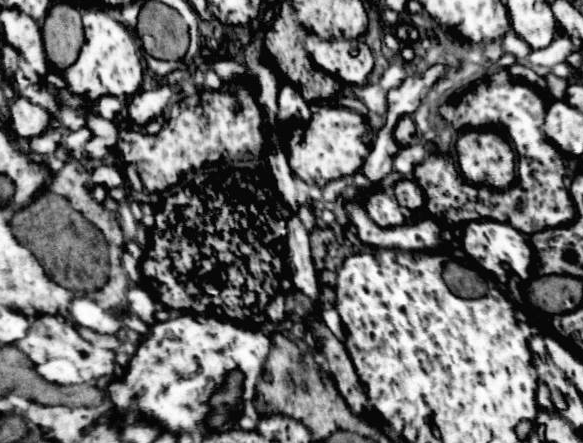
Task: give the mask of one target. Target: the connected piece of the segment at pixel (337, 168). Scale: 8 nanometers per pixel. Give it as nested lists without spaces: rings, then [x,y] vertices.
[[[320,105],[317,113],[326,118],[320,126],[314,126],[310,138],[302,138],[302,142],[290,150],[290,168],[306,184],[326,186],[330,180],[352,176],[362,168],[370,148],[366,138],[368,124],[362,114],[342,106]]]

